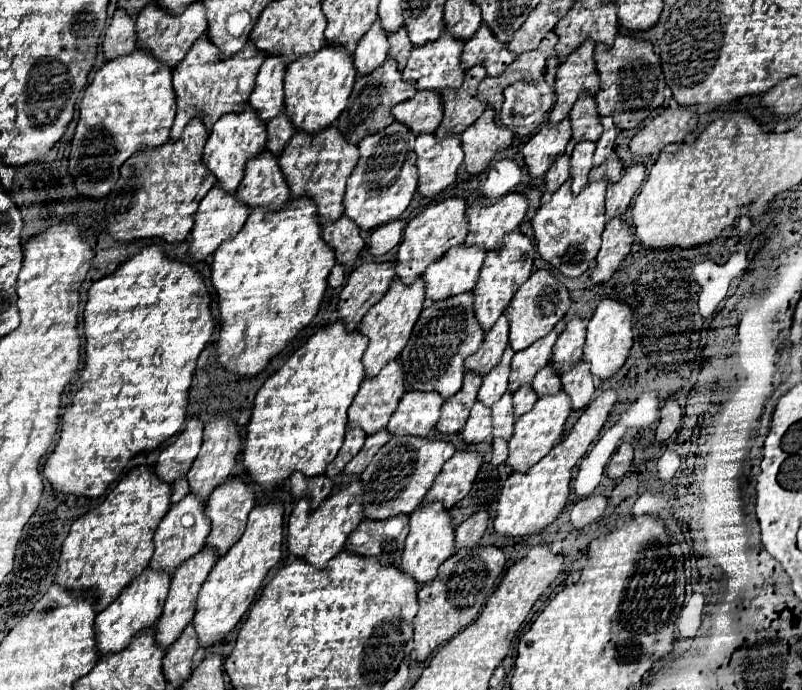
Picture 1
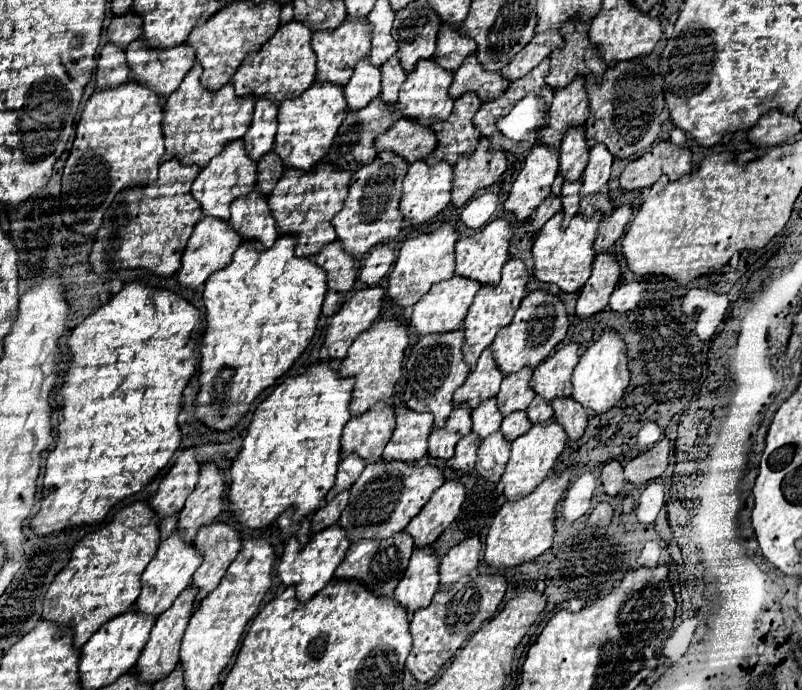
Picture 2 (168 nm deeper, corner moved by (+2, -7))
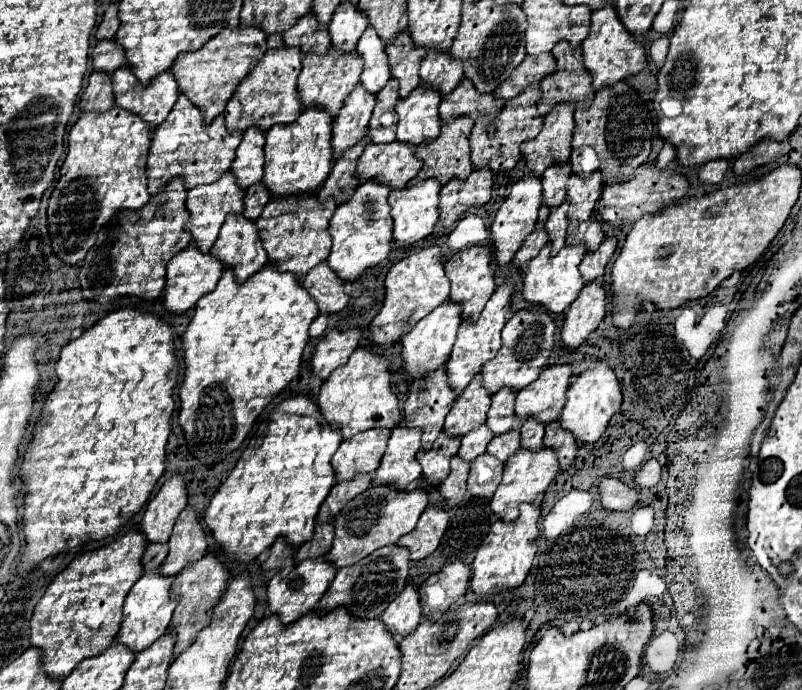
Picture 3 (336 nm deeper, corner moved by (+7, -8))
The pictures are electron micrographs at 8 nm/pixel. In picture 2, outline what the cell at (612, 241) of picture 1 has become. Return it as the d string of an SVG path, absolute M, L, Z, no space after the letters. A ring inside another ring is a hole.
M601 252L601 256L597 256L593 262L591 278L587 280L587 284L579 294L577 314L591 316L595 312L601 312L607 306L609 296L619 282L619 276L621 270L617 256L613 256L611 252Z

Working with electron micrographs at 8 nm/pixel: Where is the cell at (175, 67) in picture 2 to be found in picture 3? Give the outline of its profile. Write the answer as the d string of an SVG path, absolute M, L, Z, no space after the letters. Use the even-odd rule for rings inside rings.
M120 67L112 73L112 87L116 89L114 105L142 117L152 131L168 117L178 99L178 85L170 71L164 71L148 87L142 87L128 67Z

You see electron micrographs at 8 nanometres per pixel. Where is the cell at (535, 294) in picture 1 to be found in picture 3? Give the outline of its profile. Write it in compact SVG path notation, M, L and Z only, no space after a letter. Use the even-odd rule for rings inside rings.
M518 311L514 313L514 317L506 323L506 327L502 329L502 349L500 353L488 361L482 367L482 387L494 395L498 393L502 387L510 387L512 391L522 391L528 383L536 381L536 377L540 375L542 367L546 365L550 353L552 353L552 345L554 345L554 321L546 311Z

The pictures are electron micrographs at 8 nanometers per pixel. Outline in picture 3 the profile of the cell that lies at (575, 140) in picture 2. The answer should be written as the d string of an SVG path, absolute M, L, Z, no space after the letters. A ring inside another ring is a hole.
M570 165L548 167L542 177L542 205L554 209L566 199L566 181L570 177Z

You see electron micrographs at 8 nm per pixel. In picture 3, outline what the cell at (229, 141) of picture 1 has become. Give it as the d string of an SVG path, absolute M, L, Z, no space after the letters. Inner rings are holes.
M228 171L222 179L218 179L212 185L198 185L198 187L188 191L186 209L190 213L190 219L186 223L186 231L192 235L192 245L196 249L200 249L202 253L210 253L210 247L214 245L214 241L216 241L216 237L220 233L220 227L224 225L228 213L240 215L244 211L242 197L244 197L244 191L238 189L232 171Z

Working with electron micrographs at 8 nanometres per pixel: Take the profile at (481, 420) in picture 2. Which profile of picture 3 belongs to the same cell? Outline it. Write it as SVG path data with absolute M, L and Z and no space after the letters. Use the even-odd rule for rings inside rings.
M486 423L480 425L480 427L476 427L472 433L468 433L468 435L462 437L462 447L460 447L458 455L464 461L468 461L468 463L474 461L476 457L480 457L480 455L486 453L486 447L488 447L488 443L490 443L492 437L494 435L490 433L490 429L488 429Z

